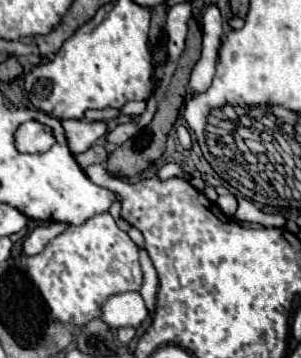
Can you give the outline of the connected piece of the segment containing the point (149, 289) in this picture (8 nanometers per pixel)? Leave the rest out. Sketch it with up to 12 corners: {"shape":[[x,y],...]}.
{"shape":[[145,249],[139,250],[143,271],[140,294],[148,311],[154,312],[158,275]]}

